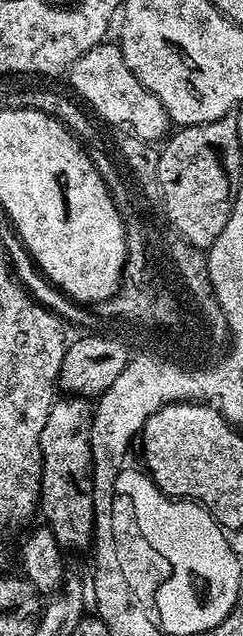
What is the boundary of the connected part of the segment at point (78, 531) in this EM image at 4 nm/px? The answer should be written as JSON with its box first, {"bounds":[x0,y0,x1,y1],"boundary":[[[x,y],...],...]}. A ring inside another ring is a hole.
{"bounds":[40,396,94,551],"boundary":[[[62,396],[55,401],[48,412],[48,421],[44,423],[44,432],[40,432],[42,449],[42,488],[40,491],[40,514],[43,514],[45,525],[49,526],[63,551],[82,550],[91,545],[94,536],[94,457],[90,433],[94,423],[94,406],[81,396]]]}

